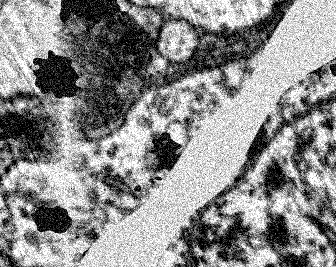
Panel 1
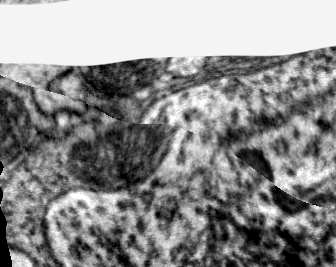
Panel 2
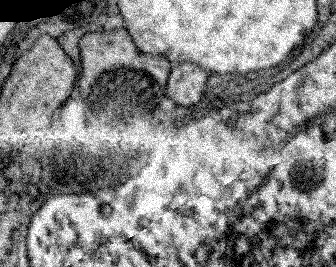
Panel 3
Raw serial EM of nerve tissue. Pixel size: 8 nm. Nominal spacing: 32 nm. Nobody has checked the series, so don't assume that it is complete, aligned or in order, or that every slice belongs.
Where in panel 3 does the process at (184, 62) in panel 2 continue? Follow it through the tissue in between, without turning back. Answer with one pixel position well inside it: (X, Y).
(187, 85)

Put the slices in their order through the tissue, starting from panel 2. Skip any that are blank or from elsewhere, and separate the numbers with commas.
2, 3, 1

